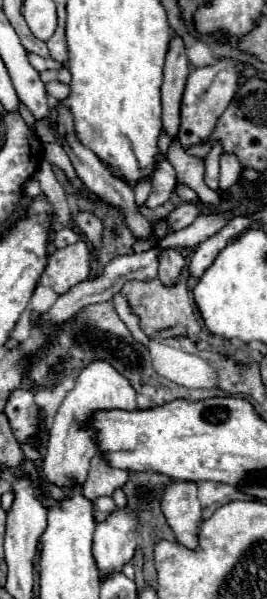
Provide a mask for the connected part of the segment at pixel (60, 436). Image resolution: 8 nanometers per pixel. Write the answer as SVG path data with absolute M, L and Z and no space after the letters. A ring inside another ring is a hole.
M97 360L91 362L79 374L75 388L65 396L63 404L55 414L55 422L49 430L49 444L45 448L45 462L43 462L43 478L47 484L55 484L59 488L73 488L85 482L89 462L97 454L97 444L93 440L93 432L87 428L87 420L95 410L101 408L123 408L135 410L135 390L131 388L129 380L123 378L111 364Z

